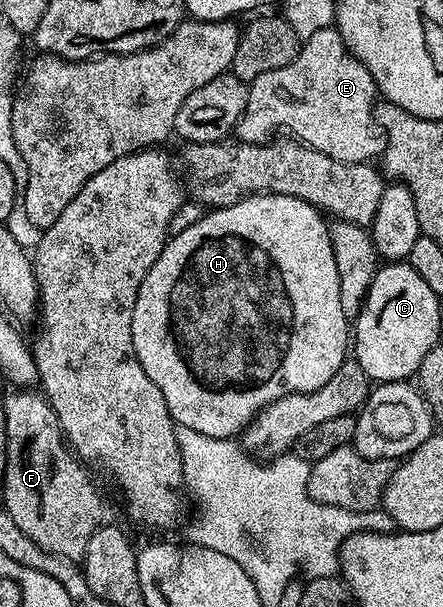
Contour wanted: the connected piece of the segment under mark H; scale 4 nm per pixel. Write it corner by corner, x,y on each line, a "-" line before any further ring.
262,192
244,196
225,208
205,211
201,220
182,230
182,234
172,236
164,245
162,254
154,266
150,266
138,290
138,298
134,302
132,337
142,370
146,370
150,382
162,390
162,398
166,398
166,406
179,427
198,430
198,434
219,440
236,438
262,409
270,406
270,402
286,394
313,392
334,378
338,366
344,364
350,352
350,322
346,314
342,314
342,298
338,298
338,266
334,266
334,246
330,242
329,227
325,213
310,202
278,192

